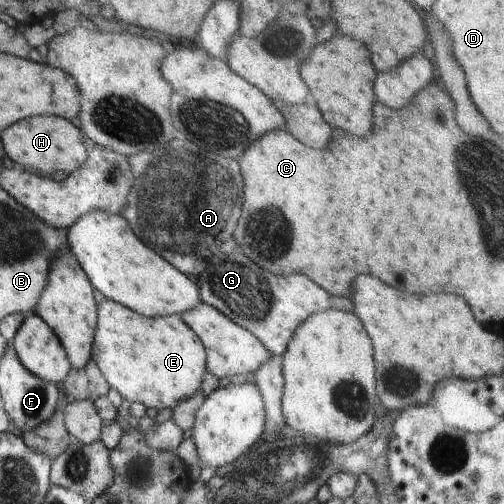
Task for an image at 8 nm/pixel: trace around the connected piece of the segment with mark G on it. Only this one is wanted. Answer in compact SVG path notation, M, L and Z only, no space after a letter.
M242 252L232 254L216 254L210 266L199 276L199 298L202 302L217 308L238 326L248 330L266 347L272 356L282 356L295 330L311 314L340 308L354 310L354 304L342 296L330 296L316 282L312 282L304 274L276 276L260 270L254 262L250 262Z

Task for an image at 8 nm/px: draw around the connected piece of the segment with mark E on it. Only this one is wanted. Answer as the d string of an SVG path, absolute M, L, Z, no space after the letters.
M112 300L97 304L97 327L92 345L91 358L108 381L110 388L117 390L130 402L140 402L156 410L173 409L181 400L190 398L200 390L206 372L207 354L197 334L178 316L147 317L134 310L120 306Z

